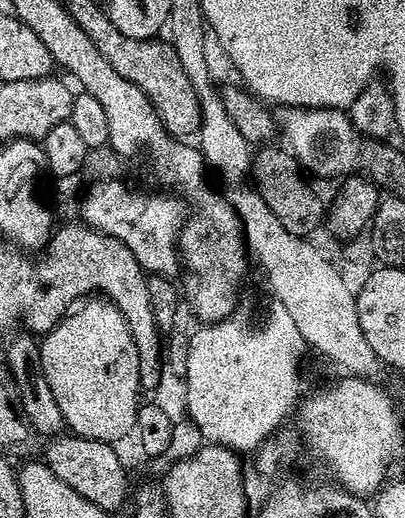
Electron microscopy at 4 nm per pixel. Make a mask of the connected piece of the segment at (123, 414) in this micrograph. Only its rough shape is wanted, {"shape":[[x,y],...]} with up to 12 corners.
{"shape":[[115,303],[78,305],[40,339],[72,433],[134,433],[139,352]]}

